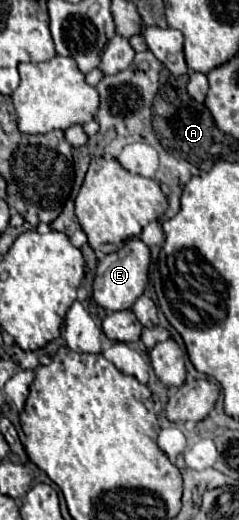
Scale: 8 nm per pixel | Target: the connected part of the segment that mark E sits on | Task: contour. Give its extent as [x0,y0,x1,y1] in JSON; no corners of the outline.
[93,237,151,311]

